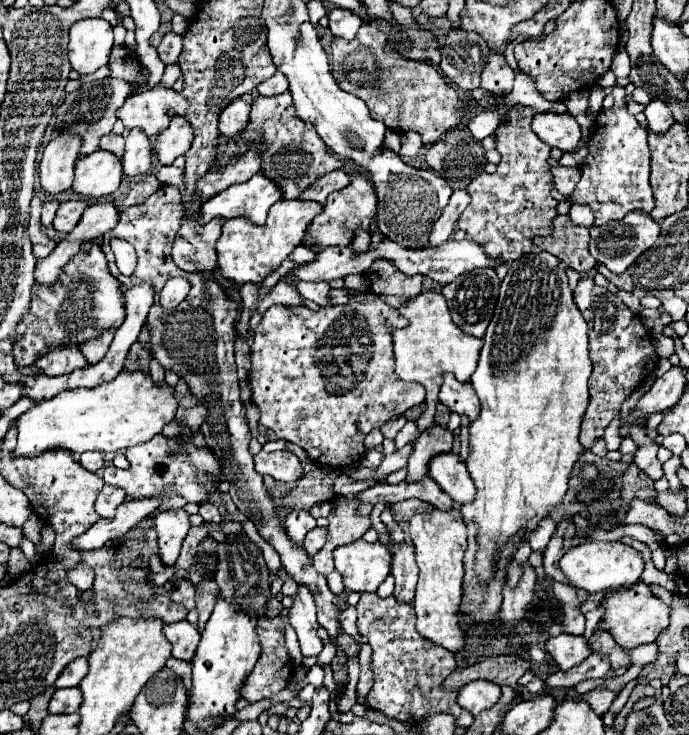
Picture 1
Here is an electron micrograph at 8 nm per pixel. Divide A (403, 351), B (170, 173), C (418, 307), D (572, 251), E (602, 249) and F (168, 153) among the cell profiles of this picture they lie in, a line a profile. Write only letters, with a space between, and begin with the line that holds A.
A C
B
D
E
F

